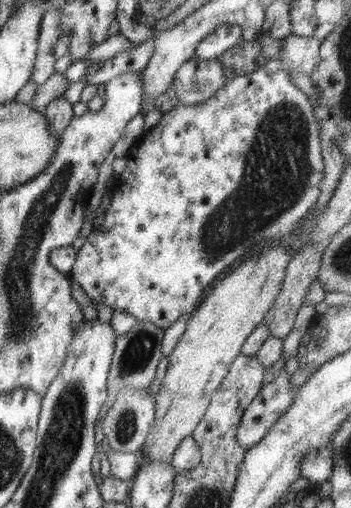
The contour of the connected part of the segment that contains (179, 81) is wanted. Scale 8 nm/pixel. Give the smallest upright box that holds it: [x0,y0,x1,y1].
[173,54,226,104]

